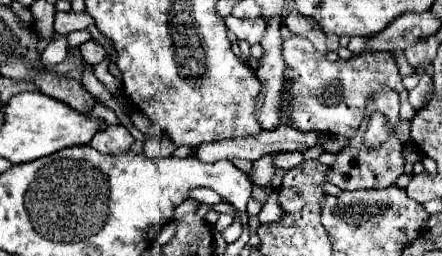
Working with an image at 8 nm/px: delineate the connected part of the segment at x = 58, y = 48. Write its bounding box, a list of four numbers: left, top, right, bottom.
[44,35,68,65]

